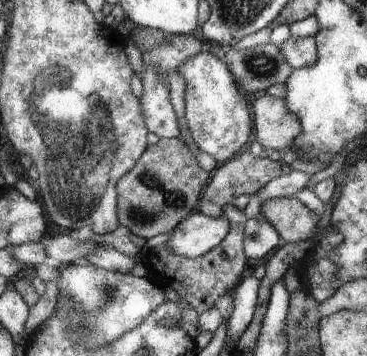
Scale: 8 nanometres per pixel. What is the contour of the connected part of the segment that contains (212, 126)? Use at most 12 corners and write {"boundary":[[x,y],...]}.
{"boundary":[[188,57],[185,119],[219,163],[249,143],[249,107],[225,62]]}

